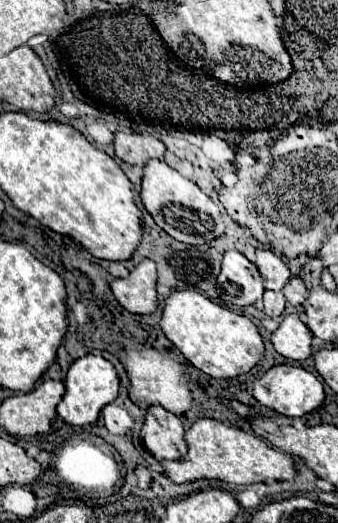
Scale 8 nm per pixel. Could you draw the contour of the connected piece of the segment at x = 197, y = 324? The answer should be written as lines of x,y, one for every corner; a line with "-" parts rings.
175,291
165,299
161,317
165,337
203,373
215,379
229,379
249,373
263,359
263,339
255,323
245,315
235,315
197,291

